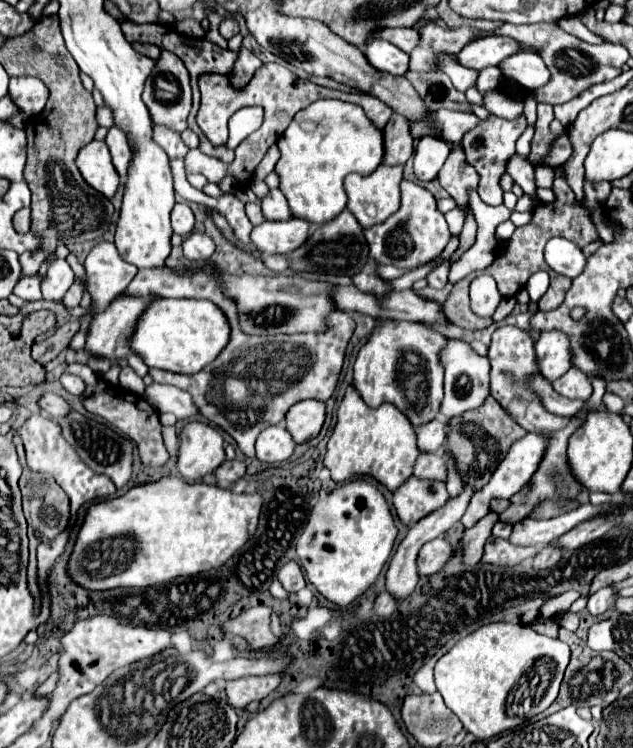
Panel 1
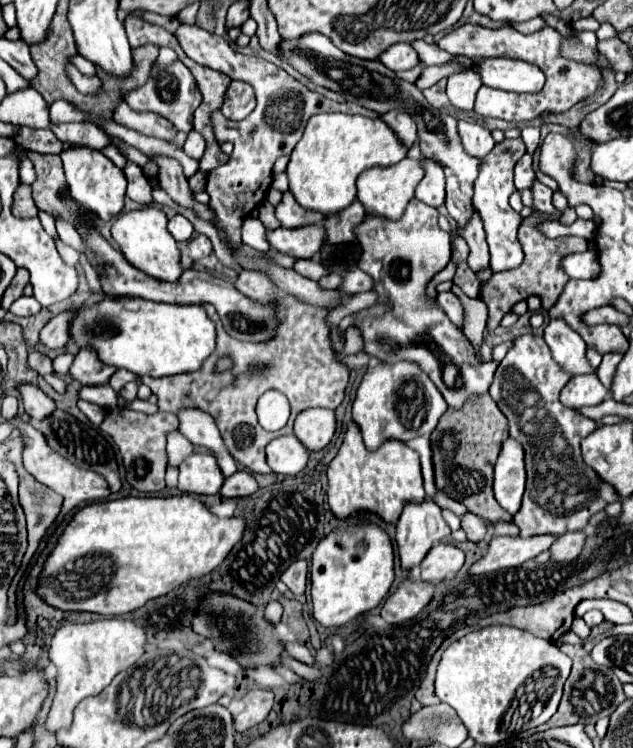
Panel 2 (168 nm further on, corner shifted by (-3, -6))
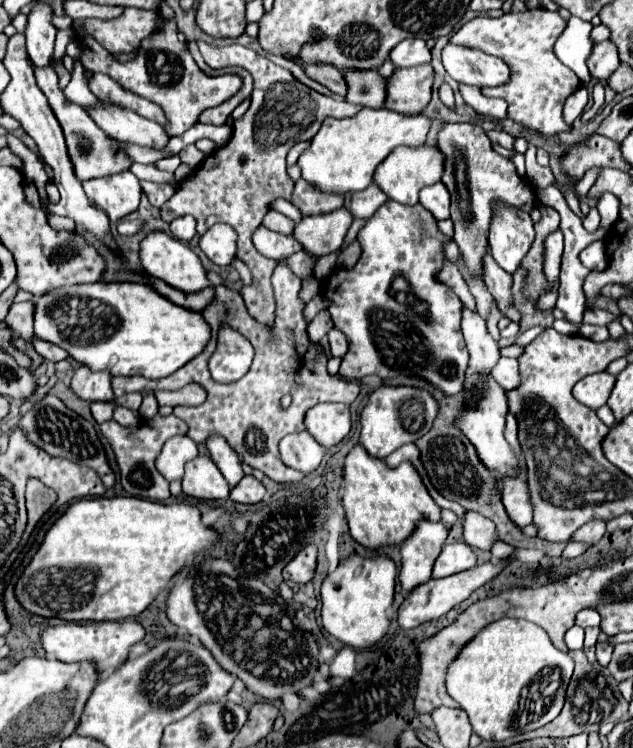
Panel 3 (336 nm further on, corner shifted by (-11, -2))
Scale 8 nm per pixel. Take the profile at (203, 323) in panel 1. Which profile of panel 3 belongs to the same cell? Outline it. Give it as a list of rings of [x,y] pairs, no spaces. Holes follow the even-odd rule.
[[[94,282],[70,288],[58,288],[48,292],[42,298],[36,298],[36,316],[34,332],[38,338],[48,340],[64,348],[76,362],[90,366],[90,370],[108,370],[114,376],[134,376],[142,374],[146,378],[164,378],[188,364],[198,356],[208,340],[210,326],[200,312],[188,312],[178,304],[172,304],[168,298],[160,296],[152,286],[142,282]]]

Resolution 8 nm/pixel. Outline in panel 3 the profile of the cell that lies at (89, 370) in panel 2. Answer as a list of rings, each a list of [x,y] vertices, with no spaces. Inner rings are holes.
[[[78,366],[78,368],[74,370],[70,388],[72,388],[74,394],[78,394],[82,400],[108,402],[108,400],[114,398],[112,378],[114,378],[114,376],[108,376],[108,372],[92,372],[90,368]]]

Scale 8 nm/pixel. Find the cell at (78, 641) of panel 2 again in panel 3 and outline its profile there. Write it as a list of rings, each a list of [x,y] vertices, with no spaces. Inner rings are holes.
[[[136,620],[122,622],[66,622],[60,626],[50,626],[42,632],[42,646],[48,656],[60,662],[86,662],[92,660],[96,664],[98,676],[106,670],[116,670],[128,660],[130,648],[146,636],[146,630]]]

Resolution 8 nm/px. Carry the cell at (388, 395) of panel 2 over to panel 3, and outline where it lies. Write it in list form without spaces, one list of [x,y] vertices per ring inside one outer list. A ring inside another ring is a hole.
[[[382,384],[370,394],[368,404],[360,414],[362,424],[360,444],[368,450],[368,454],[376,458],[386,458],[396,448],[408,442],[416,442],[420,436],[424,436],[432,428],[436,416],[438,416],[438,400],[428,390],[414,386]]]

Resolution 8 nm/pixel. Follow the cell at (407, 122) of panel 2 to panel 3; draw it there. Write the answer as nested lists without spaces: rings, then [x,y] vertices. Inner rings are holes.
[[[430,64],[398,68],[394,76],[388,78],[388,96],[384,108],[404,116],[422,114],[432,96],[432,82],[434,68]]]

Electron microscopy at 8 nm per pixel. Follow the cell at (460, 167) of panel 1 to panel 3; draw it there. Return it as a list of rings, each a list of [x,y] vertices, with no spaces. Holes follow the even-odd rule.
[[[486,250],[486,256],[482,260],[482,278],[490,290],[490,294],[494,296],[494,300],[498,300],[500,310],[504,312],[504,316],[508,316],[510,320],[518,322],[520,314],[516,312],[516,308],[512,306],[512,294],[510,294],[510,286],[512,286],[512,276],[508,272],[504,272],[496,260],[492,258],[492,250]]]

